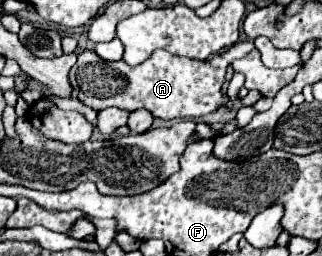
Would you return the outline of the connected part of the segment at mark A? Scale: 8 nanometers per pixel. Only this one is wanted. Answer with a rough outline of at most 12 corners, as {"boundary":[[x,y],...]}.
{"boundary":[[252,42],[198,62],[156,50],[106,62],[84,50],[70,70],[82,104],[156,118],[216,112],[226,68]]}

